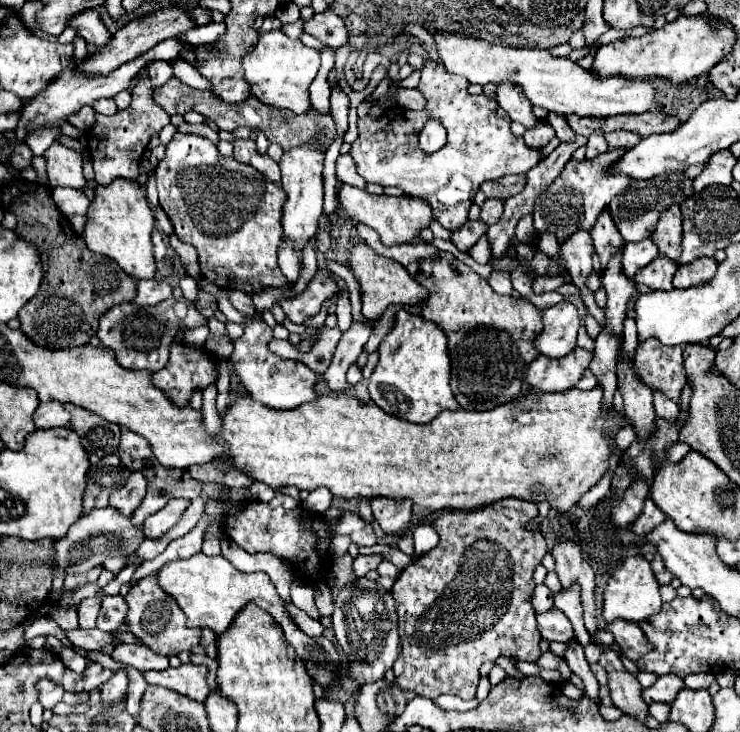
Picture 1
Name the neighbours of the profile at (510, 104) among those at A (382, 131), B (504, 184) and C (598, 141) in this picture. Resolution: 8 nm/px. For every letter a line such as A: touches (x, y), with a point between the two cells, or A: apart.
A: touches (503, 110)
B: apart
C: apart

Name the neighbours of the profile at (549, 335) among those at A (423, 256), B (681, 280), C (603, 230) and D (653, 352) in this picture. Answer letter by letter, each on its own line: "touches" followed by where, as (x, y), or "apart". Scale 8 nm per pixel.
A: touches (537, 333)
B: apart
C: apart
D: apart

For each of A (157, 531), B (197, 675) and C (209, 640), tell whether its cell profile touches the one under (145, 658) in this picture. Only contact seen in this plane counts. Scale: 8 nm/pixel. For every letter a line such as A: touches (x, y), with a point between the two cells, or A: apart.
A: apart
B: touches (155, 669)
C: apart

